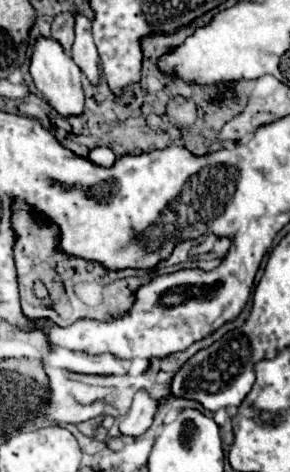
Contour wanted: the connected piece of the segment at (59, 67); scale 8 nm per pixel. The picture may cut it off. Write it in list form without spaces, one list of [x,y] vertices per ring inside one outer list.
[[[39,38],[35,44],[35,52],[31,58],[31,76],[33,82],[47,104],[57,110],[61,116],[79,116],[83,114],[83,84],[81,84],[81,70],[75,66],[73,58],[63,52],[59,42],[51,38]]]

